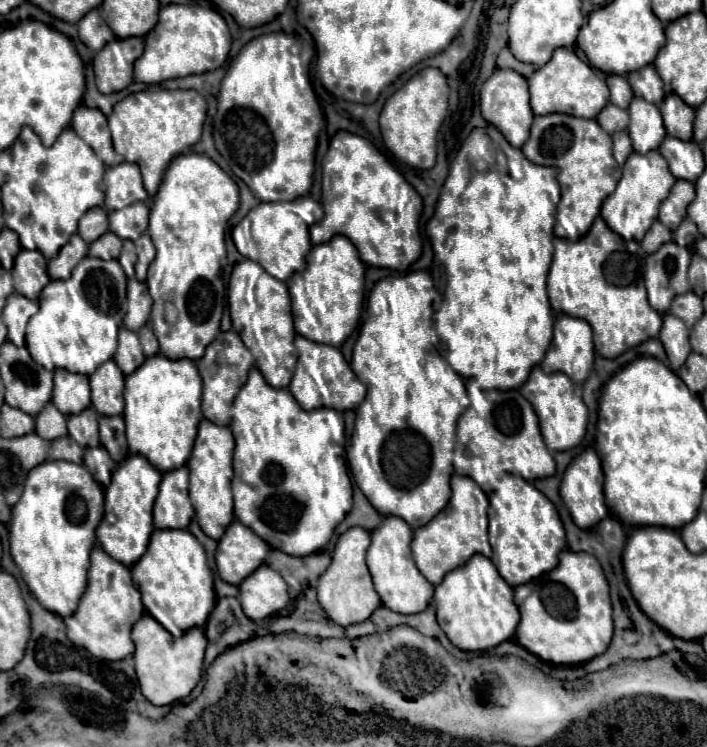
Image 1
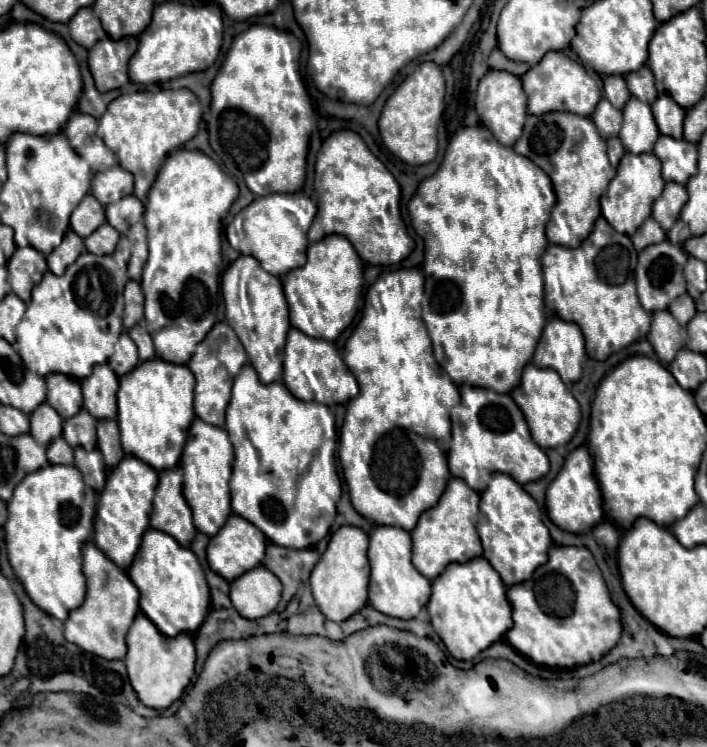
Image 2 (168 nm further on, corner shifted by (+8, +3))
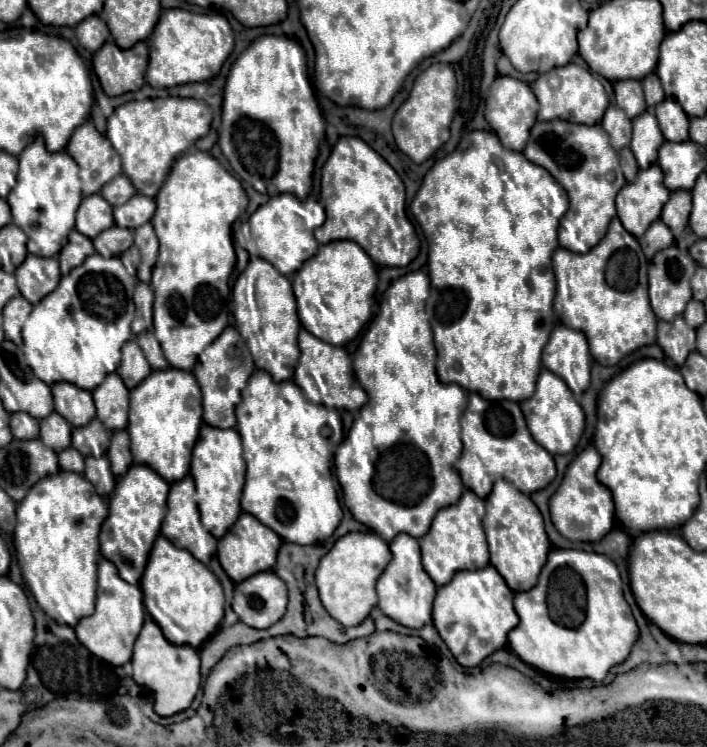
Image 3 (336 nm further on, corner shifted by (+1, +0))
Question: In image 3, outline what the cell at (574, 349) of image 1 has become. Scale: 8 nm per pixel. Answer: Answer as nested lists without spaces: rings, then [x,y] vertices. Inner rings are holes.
[[[563,324],[557,326],[543,348],[543,366],[561,376],[575,398],[579,398],[589,388],[591,370],[591,354],[583,332],[571,330]]]

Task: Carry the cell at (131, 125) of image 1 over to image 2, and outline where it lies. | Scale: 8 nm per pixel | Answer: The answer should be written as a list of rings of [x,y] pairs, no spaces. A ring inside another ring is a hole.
[[[190,89],[138,91],[132,95],[120,95],[108,105],[98,121],[98,135],[116,153],[120,167],[134,175],[134,195],[144,203],[164,157],[196,135],[200,119],[202,107]]]

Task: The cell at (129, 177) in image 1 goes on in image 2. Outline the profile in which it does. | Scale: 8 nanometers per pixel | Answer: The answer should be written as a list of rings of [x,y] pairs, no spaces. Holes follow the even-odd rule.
[[[120,165],[110,167],[108,171],[100,171],[92,179],[92,195],[100,199],[102,205],[110,205],[134,193],[132,173],[124,171]]]

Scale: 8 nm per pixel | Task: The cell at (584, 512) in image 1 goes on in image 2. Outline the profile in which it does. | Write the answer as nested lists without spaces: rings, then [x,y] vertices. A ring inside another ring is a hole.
[[[584,445],[574,449],[566,457],[560,473],[548,485],[546,509],[548,509],[548,517],[560,529],[570,531],[570,533],[588,533],[594,525],[598,525],[602,521],[602,495],[600,495],[600,489],[598,489],[598,481],[594,477],[592,457],[590,457],[590,453]]]

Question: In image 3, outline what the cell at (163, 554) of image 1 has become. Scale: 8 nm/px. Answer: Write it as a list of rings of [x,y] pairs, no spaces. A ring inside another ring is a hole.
[[[159,536],[155,540],[153,552],[149,556],[149,564],[145,568],[145,574],[139,582],[139,586],[145,596],[155,598],[157,606],[177,626],[181,626],[189,634],[189,644],[193,648],[203,646],[203,642],[207,642],[207,638],[211,634],[215,634],[215,630],[219,628],[219,624],[223,620],[225,598],[223,598],[223,588],[221,588],[219,580],[215,578],[215,574],[205,564],[195,560],[187,550],[179,550],[163,536]],[[193,594],[201,594],[199,600]],[[197,606],[201,608],[201,620],[197,618]]]

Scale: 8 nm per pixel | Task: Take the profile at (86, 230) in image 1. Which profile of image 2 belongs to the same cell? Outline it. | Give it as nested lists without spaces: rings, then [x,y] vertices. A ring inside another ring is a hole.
[[[86,195],[86,197],[80,201],[80,205],[74,209],[74,213],[70,215],[70,227],[72,227],[72,231],[76,231],[76,235],[80,235],[80,237],[88,237],[88,235],[94,233],[104,221],[106,221],[104,207],[102,207],[92,195]]]

